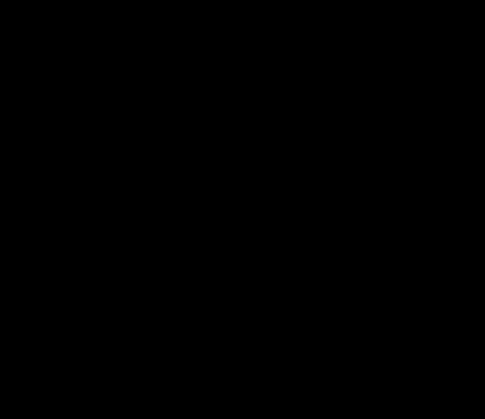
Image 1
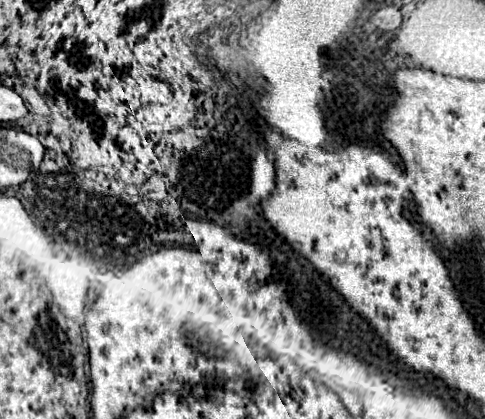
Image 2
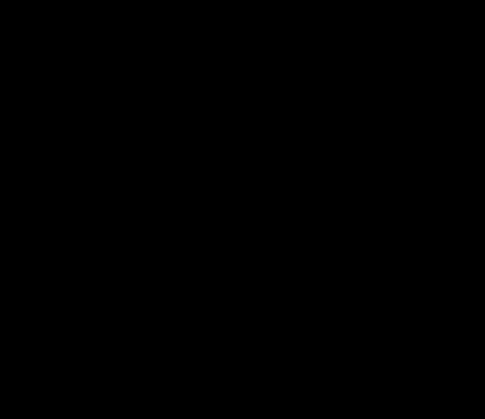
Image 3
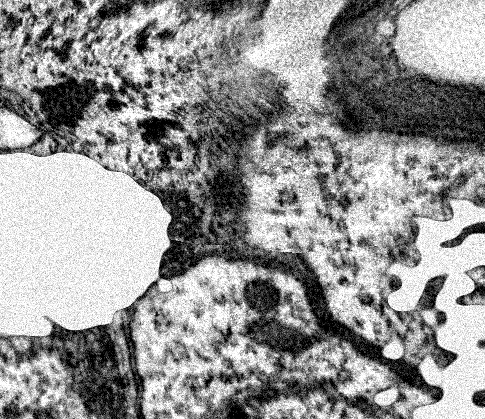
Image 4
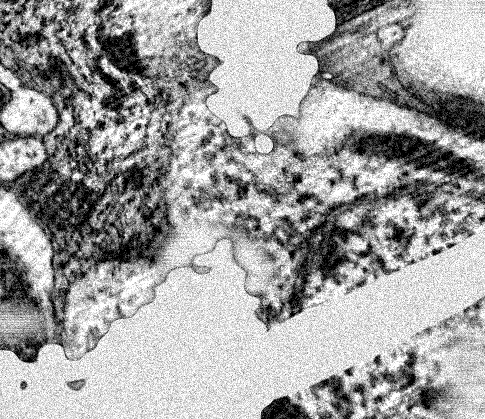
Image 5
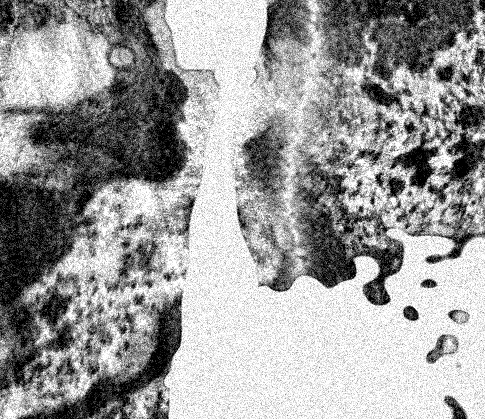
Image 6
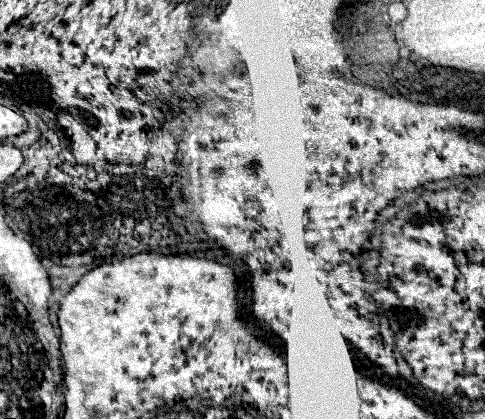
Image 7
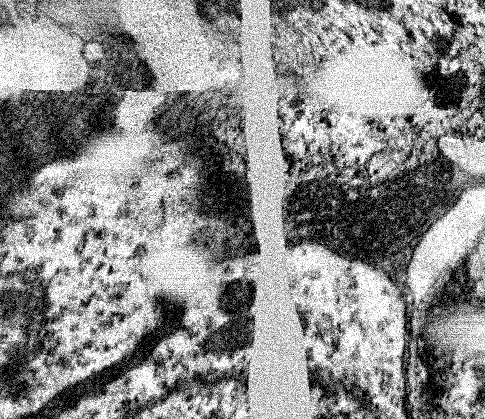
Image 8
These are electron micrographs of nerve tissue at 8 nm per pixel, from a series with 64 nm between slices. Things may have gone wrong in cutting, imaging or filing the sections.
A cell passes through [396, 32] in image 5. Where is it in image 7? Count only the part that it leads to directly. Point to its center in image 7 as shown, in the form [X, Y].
[397, 12]

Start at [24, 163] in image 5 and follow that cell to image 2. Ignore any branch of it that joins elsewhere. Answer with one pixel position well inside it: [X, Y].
[8, 156]

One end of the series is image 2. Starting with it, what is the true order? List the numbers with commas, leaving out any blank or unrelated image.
2, 6, 8, 4, 7, 5

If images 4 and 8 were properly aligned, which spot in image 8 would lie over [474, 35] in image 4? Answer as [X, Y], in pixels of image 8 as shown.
[8, 67]

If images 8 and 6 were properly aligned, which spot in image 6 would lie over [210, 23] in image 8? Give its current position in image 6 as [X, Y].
[273, 47]

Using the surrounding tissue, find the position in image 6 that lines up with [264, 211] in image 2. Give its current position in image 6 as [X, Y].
[270, 267]

